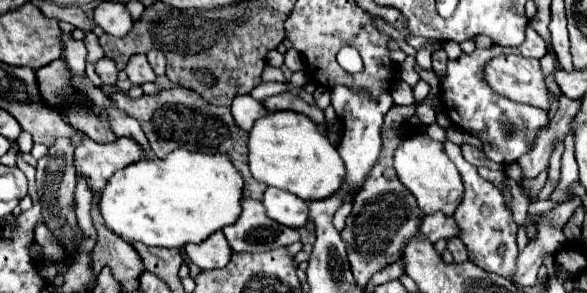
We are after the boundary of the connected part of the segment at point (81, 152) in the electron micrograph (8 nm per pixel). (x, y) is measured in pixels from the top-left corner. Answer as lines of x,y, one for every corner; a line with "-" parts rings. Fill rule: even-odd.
89,137
83,139
83,145
75,149
75,167
91,187
91,191
103,189
107,185
111,173
123,169
131,163
137,163
145,157
145,151
139,147
135,139
119,137
113,143
101,145
91,141

